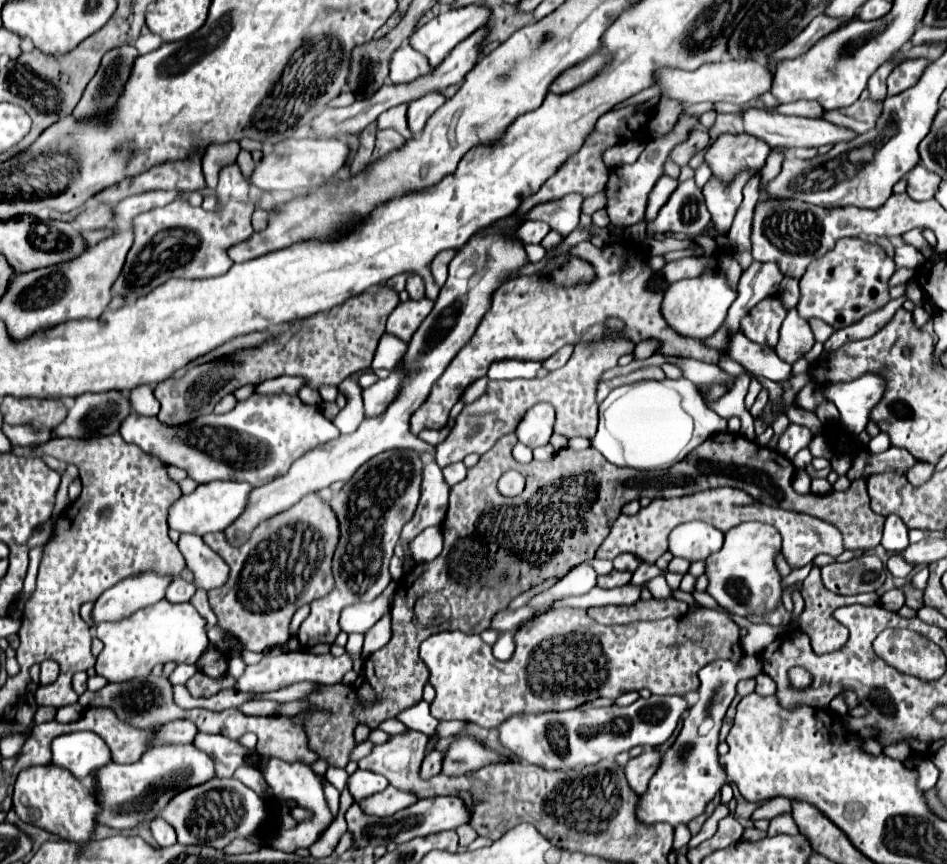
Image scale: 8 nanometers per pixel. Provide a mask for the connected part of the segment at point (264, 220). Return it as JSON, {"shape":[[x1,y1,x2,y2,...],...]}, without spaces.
{"shape":[[256,208,254,214,252,214,252,226,254,226,256,232,264,230,268,226,268,212,262,210,262,208]]}

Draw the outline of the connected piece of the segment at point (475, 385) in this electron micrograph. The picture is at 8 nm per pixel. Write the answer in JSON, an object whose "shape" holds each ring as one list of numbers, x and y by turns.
{"shape":[[484,376,484,378,478,378,476,382,472,382,472,384,464,390,464,394,460,396,460,400,462,400,464,404,472,404,472,402,476,402,480,396,486,394,486,388,488,388,488,378,486,378,486,376]]}

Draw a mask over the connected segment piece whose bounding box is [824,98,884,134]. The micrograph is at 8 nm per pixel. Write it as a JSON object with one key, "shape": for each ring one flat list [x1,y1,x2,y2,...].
{"shape":[[870,98,868,100,858,100,848,108,824,112,824,118,828,122,838,124,838,126,852,128,856,134,864,134,864,132,874,128,876,120,882,114,882,104,884,102,876,102,876,100,870,100]]}

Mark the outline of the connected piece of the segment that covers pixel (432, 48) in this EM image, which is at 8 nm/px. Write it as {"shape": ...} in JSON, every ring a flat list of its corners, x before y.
{"shape":[[476,4,440,12,440,16,420,26,410,36,410,46,424,54,428,58,428,64,434,68,450,54,456,44,466,40,480,26,484,26,488,16,490,10]]}

